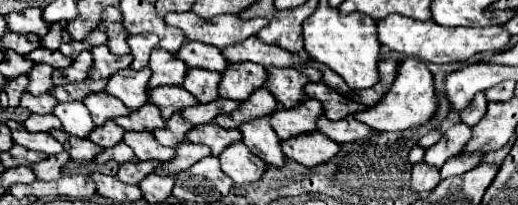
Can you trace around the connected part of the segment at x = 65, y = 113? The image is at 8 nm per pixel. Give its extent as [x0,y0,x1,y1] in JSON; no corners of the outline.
[53,101,95,139]

